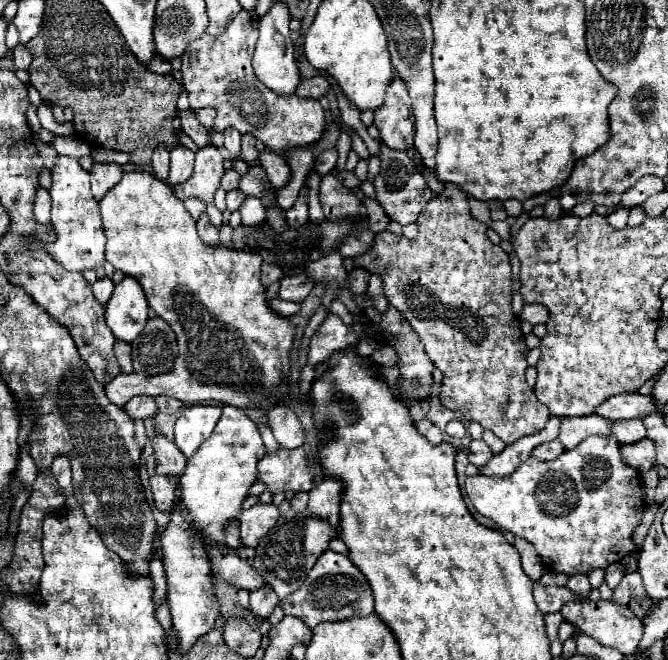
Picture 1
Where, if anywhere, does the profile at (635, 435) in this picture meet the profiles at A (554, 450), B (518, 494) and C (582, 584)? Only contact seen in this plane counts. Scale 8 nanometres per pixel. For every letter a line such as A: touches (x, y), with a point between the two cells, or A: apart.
A: apart
B: touches (616, 439)
C: apart

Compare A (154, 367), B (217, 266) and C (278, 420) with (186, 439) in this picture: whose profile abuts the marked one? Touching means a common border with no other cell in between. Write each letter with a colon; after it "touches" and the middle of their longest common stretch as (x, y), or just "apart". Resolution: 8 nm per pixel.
A: apart
B: touches (203, 402)
C: apart

